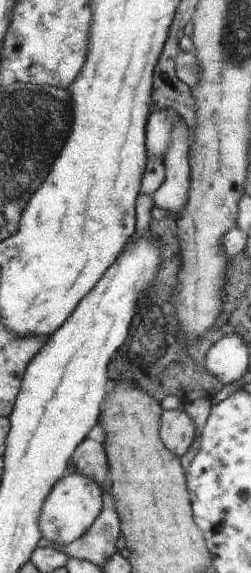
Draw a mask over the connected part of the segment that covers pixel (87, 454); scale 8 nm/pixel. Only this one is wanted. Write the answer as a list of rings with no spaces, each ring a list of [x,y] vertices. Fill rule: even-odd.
[[[89,438],[83,440],[74,450],[70,462],[75,465],[77,473],[94,480],[103,493],[110,493],[106,485],[109,482],[108,458],[103,444]]]

